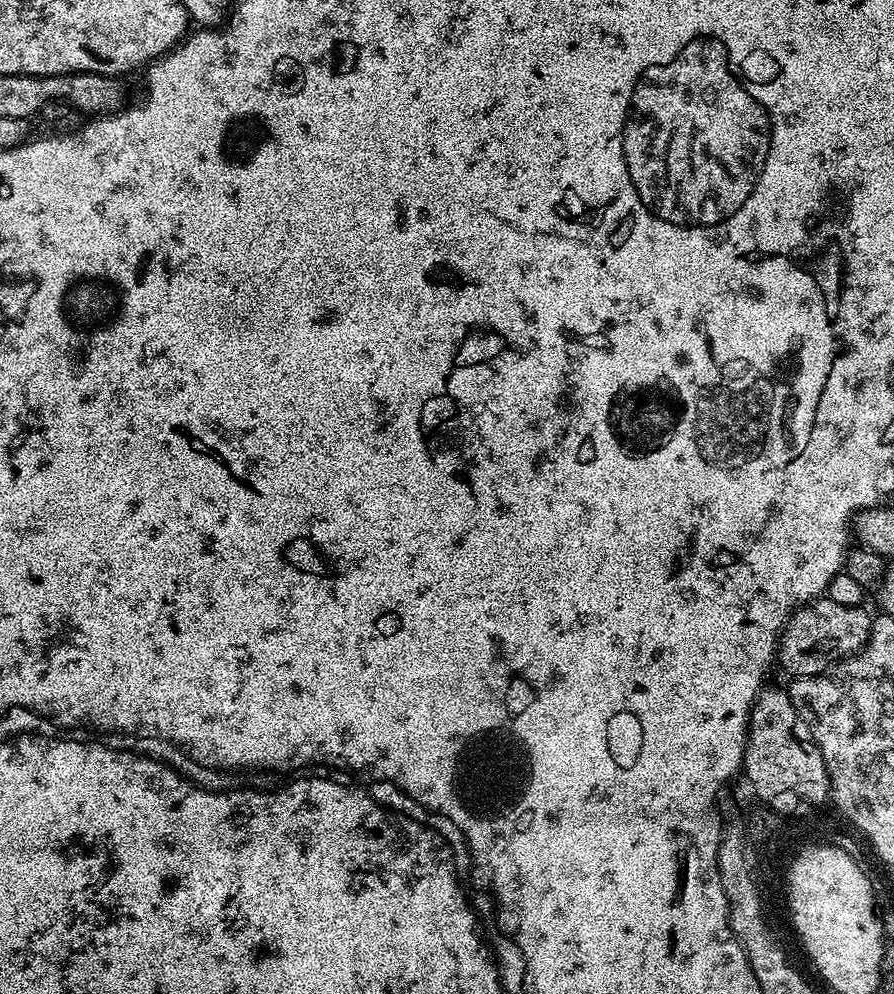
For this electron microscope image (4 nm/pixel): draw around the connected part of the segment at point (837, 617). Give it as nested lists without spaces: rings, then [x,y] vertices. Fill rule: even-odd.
[[[821,598],[805,604],[803,608],[796,609],[792,613],[792,617],[788,619],[788,623],[784,625],[783,632],[780,633],[779,667],[784,667],[789,672],[789,677],[792,678],[818,676],[829,671],[841,660],[853,656],[855,652],[864,647],[864,643],[868,641],[868,635],[872,629],[874,616],[873,613],[868,613],[865,608],[864,606],[842,605],[827,598]]]

